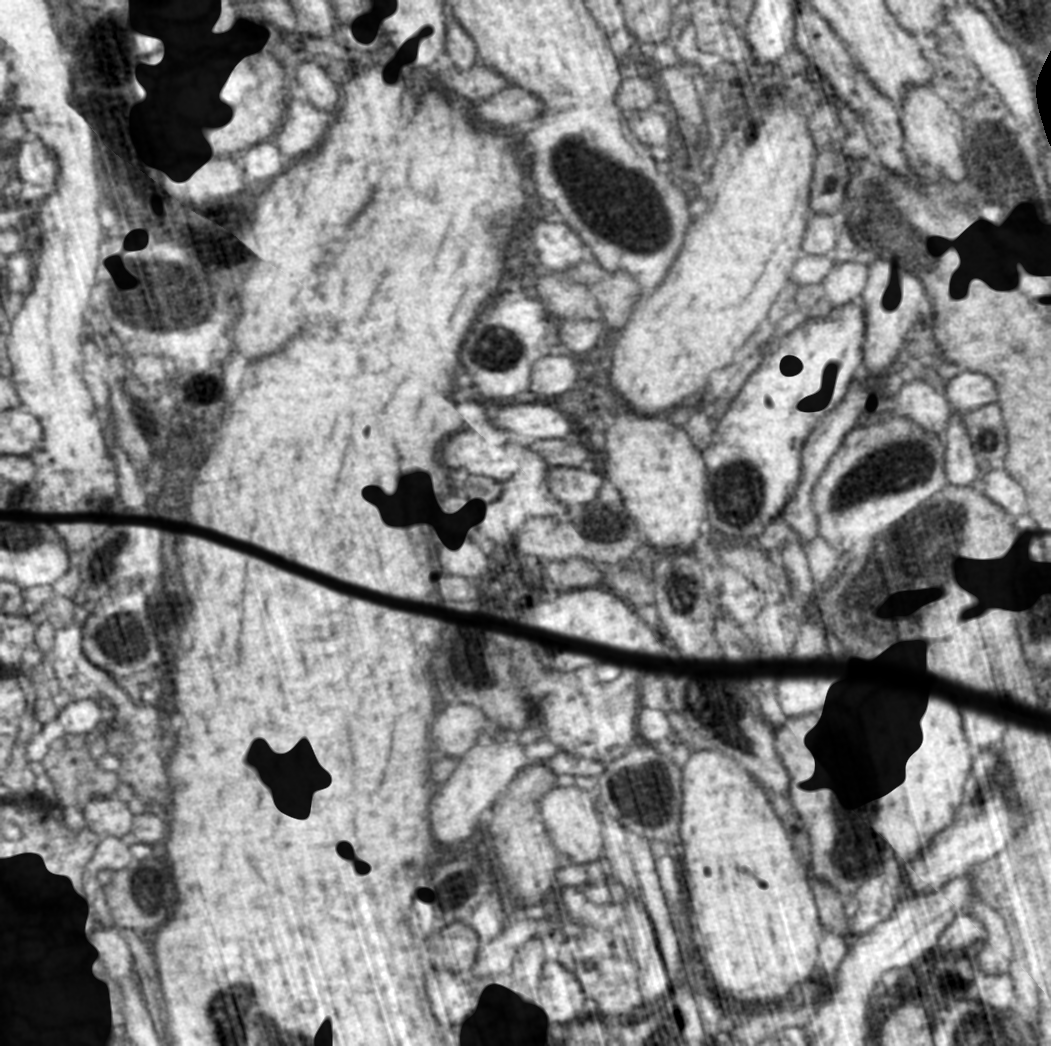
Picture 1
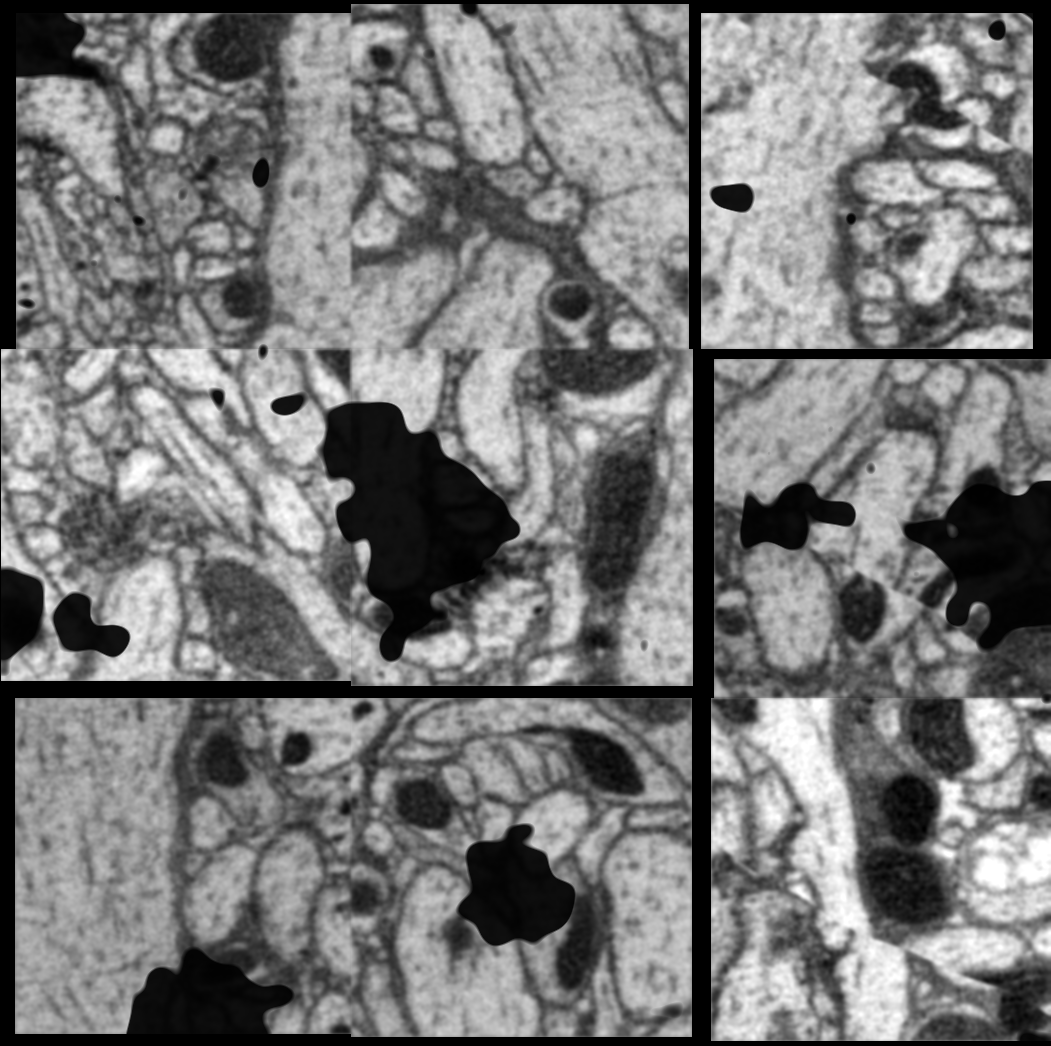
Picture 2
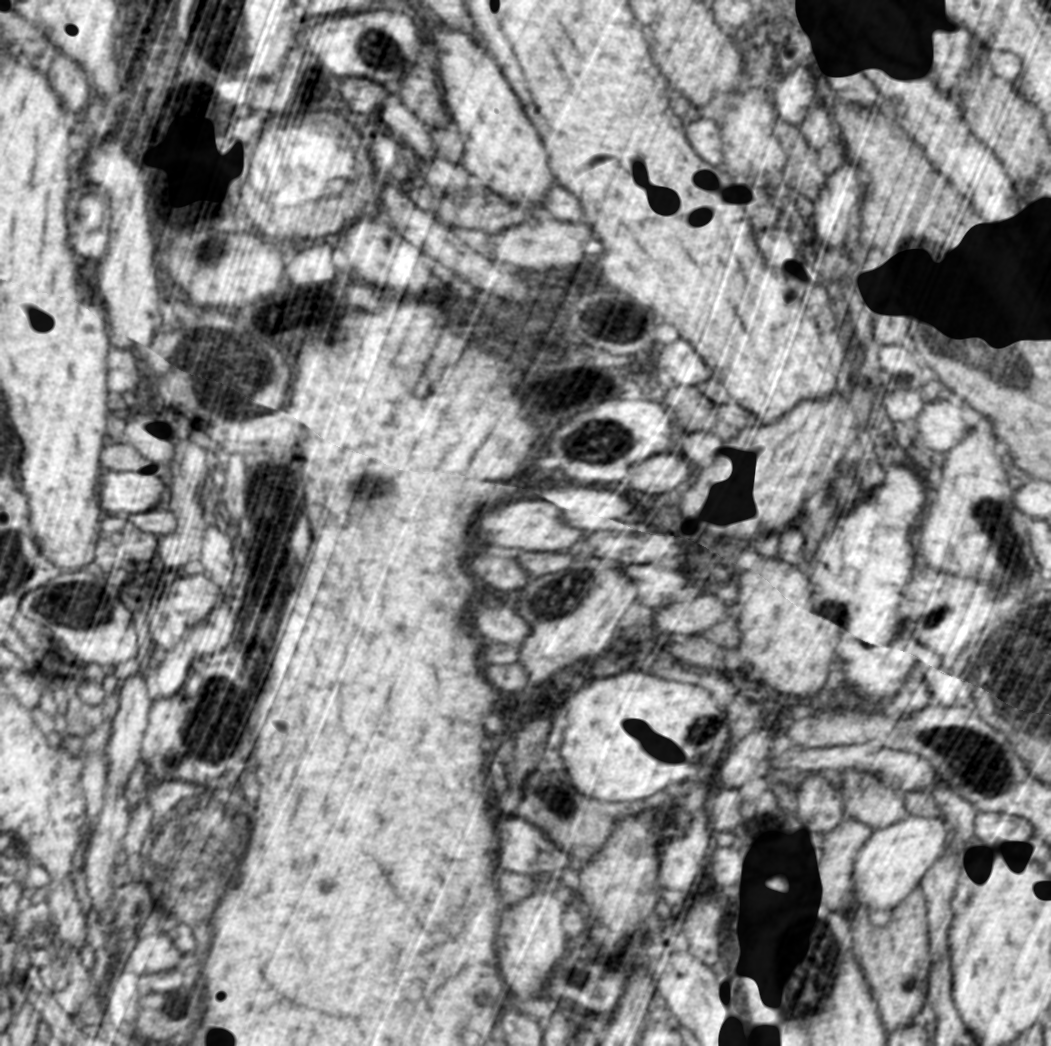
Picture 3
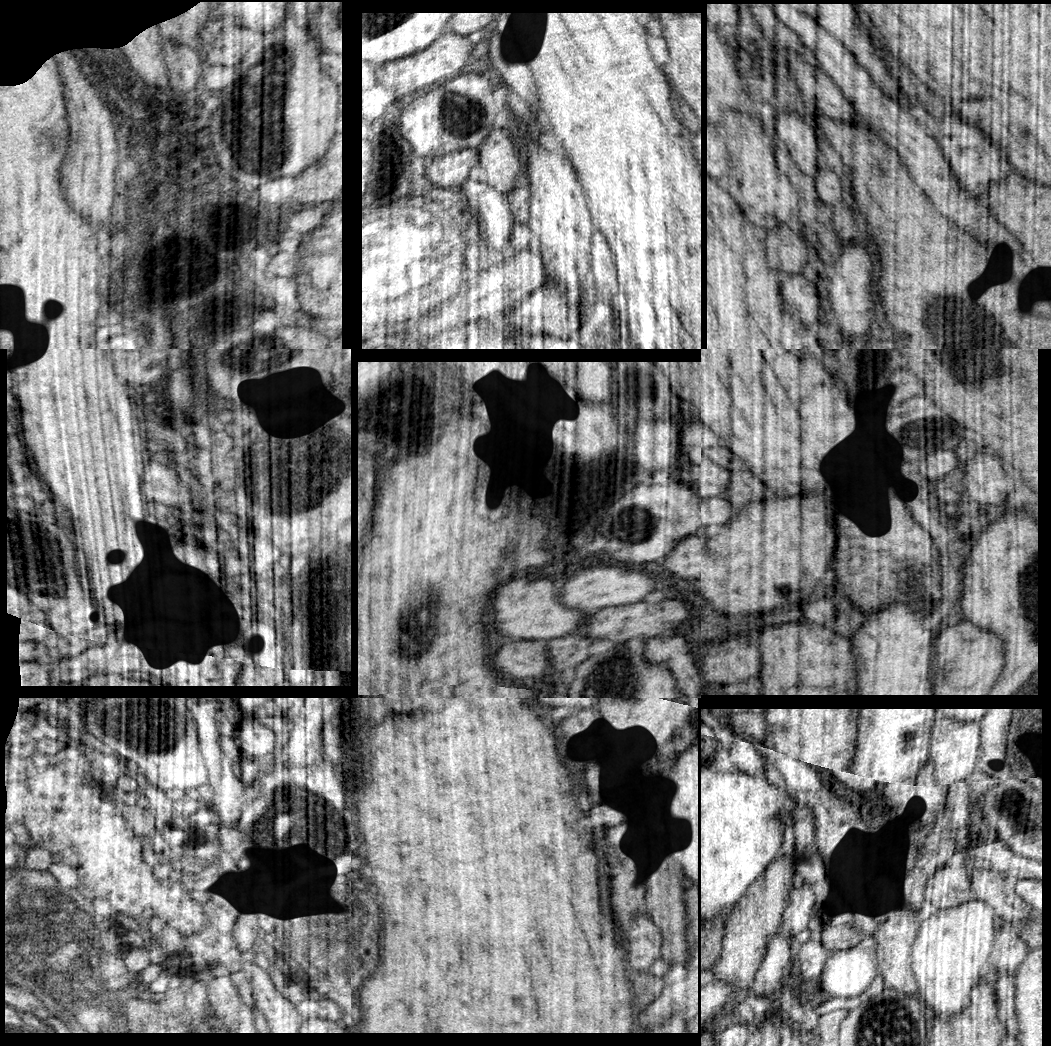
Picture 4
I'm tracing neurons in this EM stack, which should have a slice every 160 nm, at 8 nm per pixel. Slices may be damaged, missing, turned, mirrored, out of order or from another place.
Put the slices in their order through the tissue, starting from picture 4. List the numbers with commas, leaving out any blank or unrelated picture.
4, 3, 2, 1

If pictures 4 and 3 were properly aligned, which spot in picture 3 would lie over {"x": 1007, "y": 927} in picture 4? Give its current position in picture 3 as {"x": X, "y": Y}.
{"x": 946, "y": 863}

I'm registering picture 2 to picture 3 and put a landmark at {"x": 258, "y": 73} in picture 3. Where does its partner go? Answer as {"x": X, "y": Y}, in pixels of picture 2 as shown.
{"x": 983, "y": 769}

